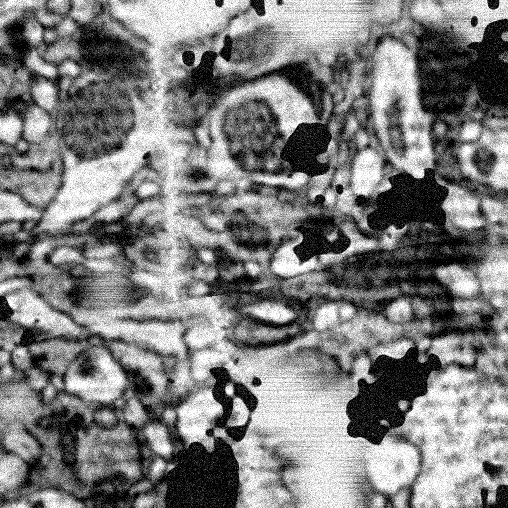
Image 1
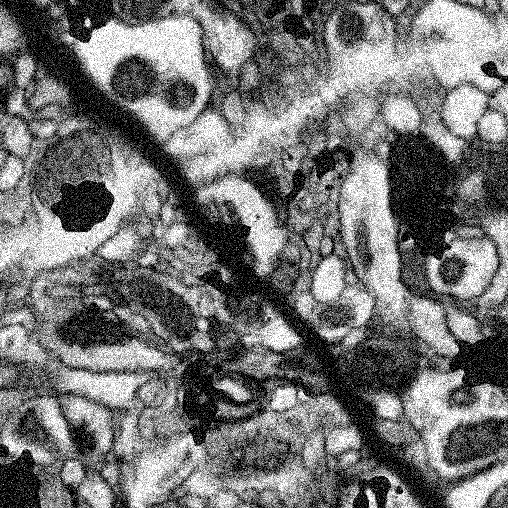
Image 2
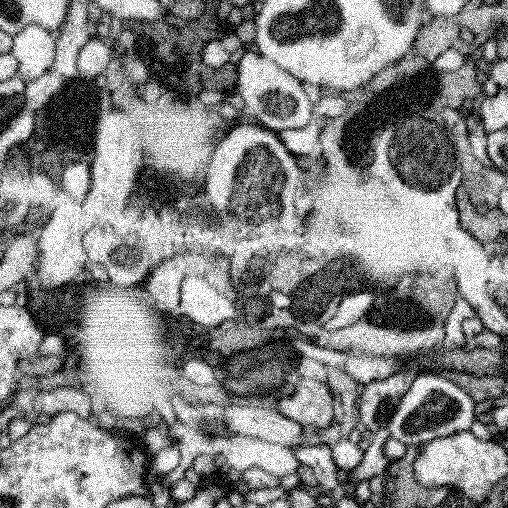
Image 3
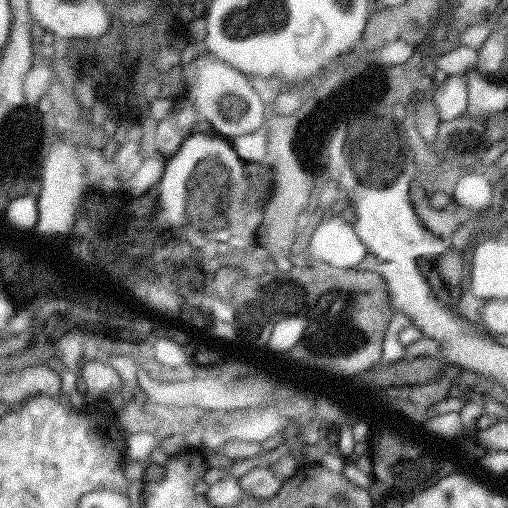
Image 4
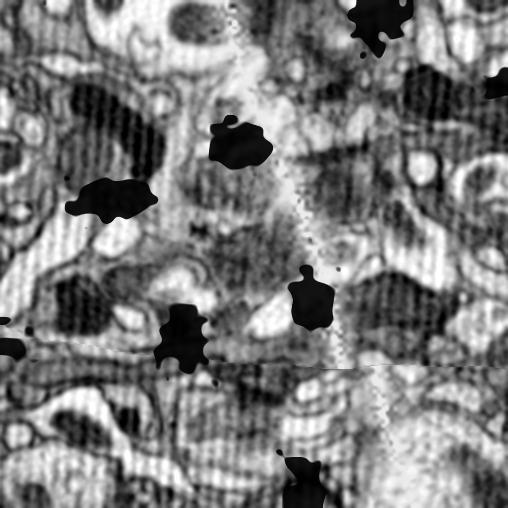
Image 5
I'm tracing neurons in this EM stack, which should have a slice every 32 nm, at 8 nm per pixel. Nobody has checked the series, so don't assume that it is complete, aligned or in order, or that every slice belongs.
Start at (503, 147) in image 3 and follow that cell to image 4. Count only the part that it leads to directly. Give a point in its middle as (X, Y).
(461, 143)

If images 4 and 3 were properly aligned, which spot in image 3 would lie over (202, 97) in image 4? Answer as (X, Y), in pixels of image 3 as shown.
(250, 94)

